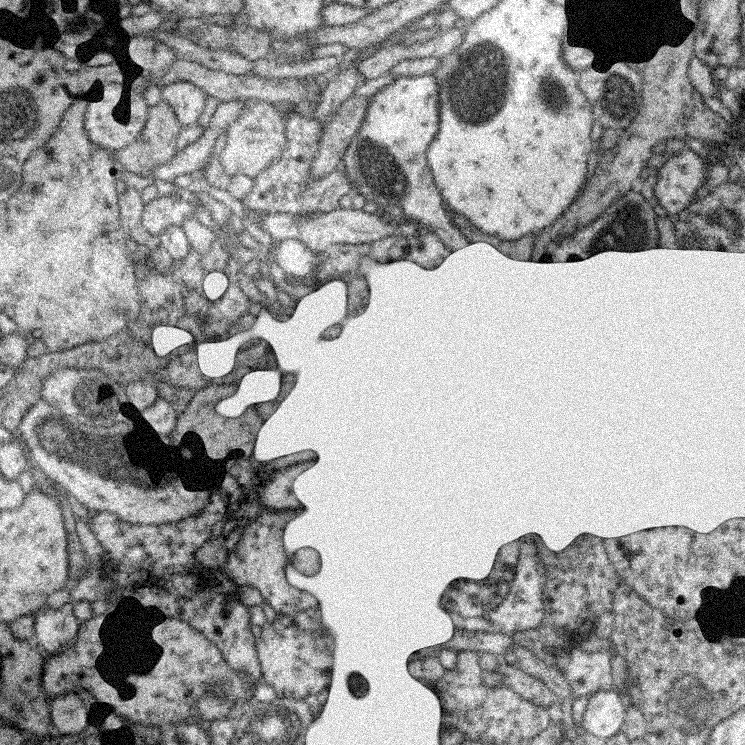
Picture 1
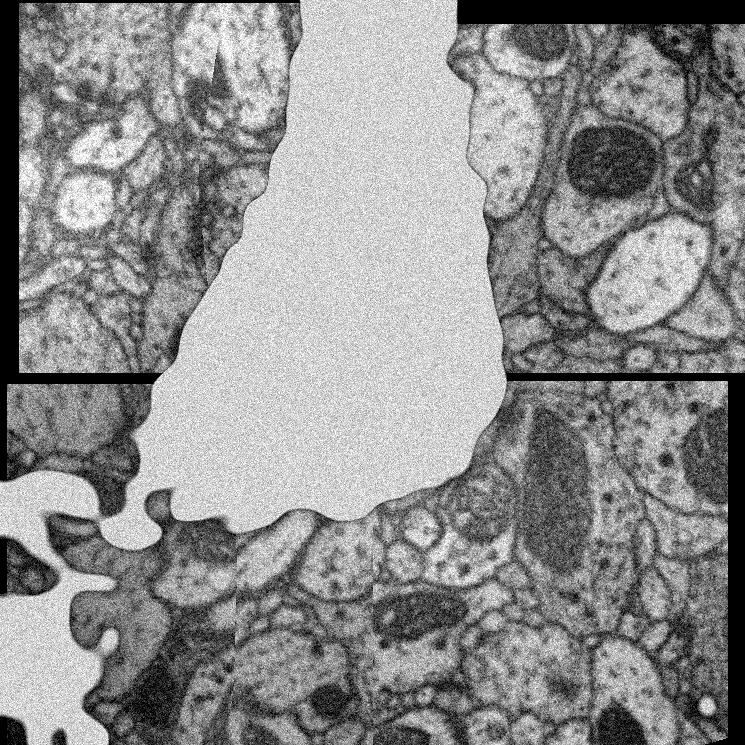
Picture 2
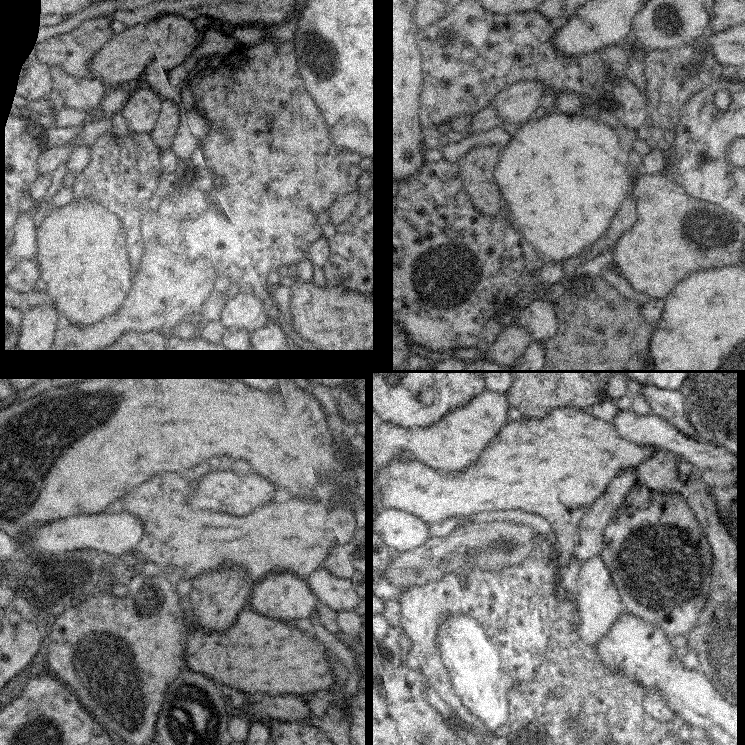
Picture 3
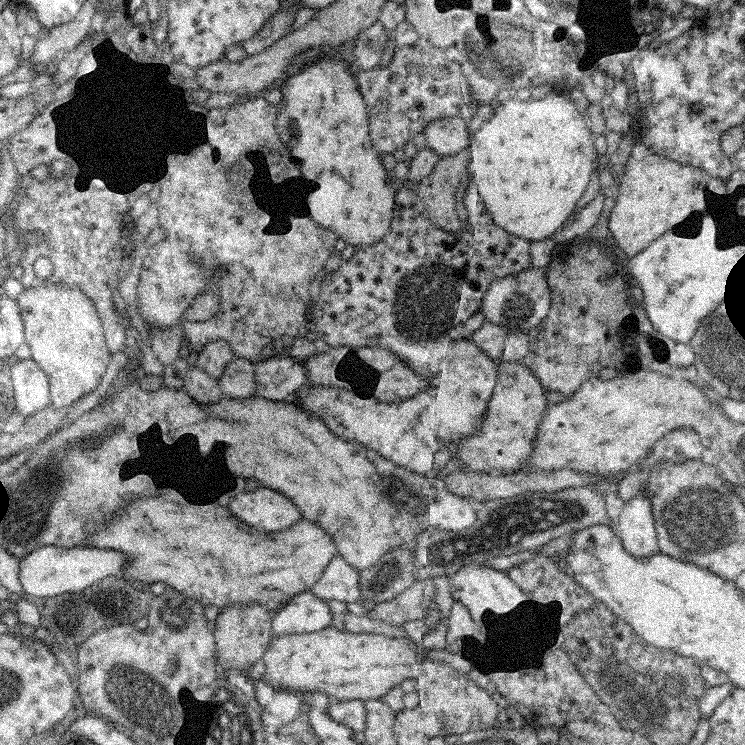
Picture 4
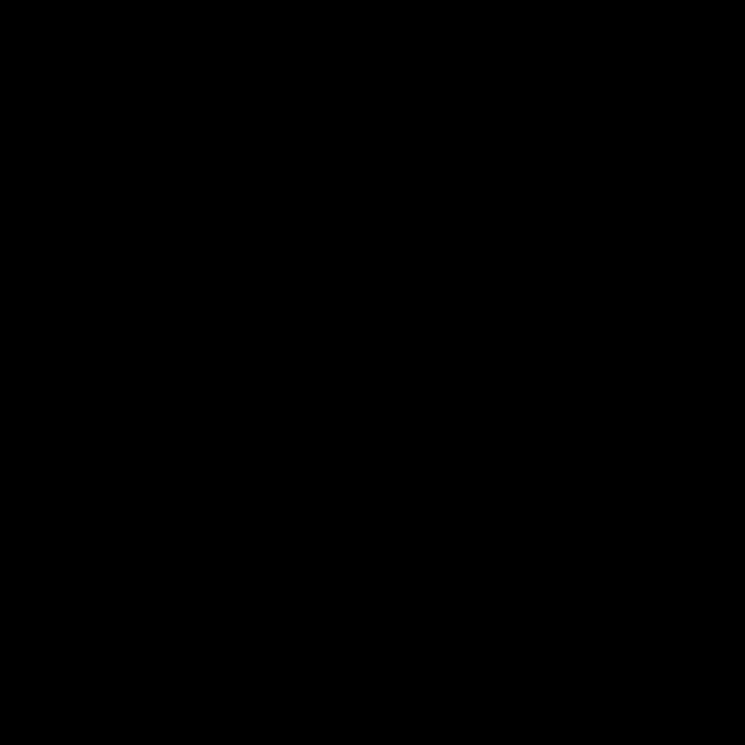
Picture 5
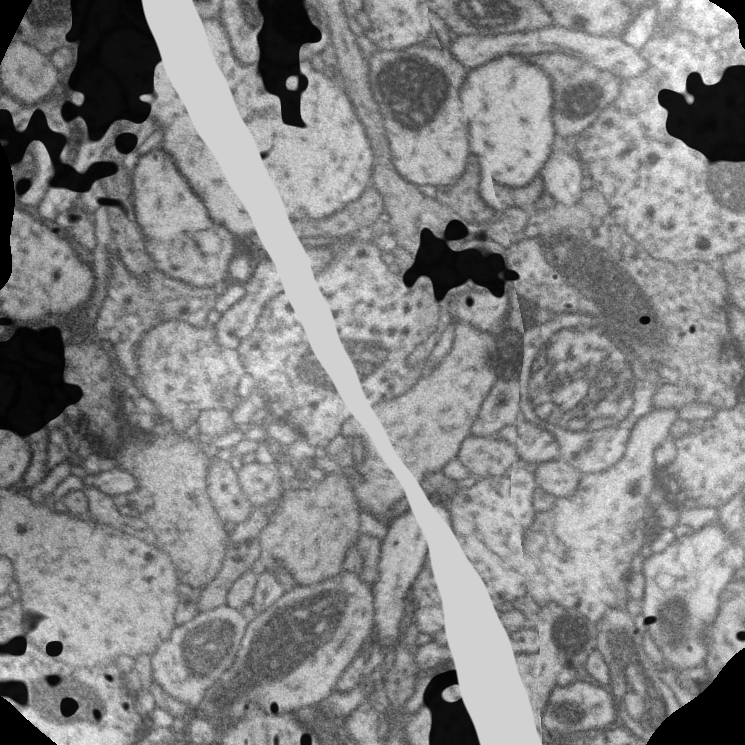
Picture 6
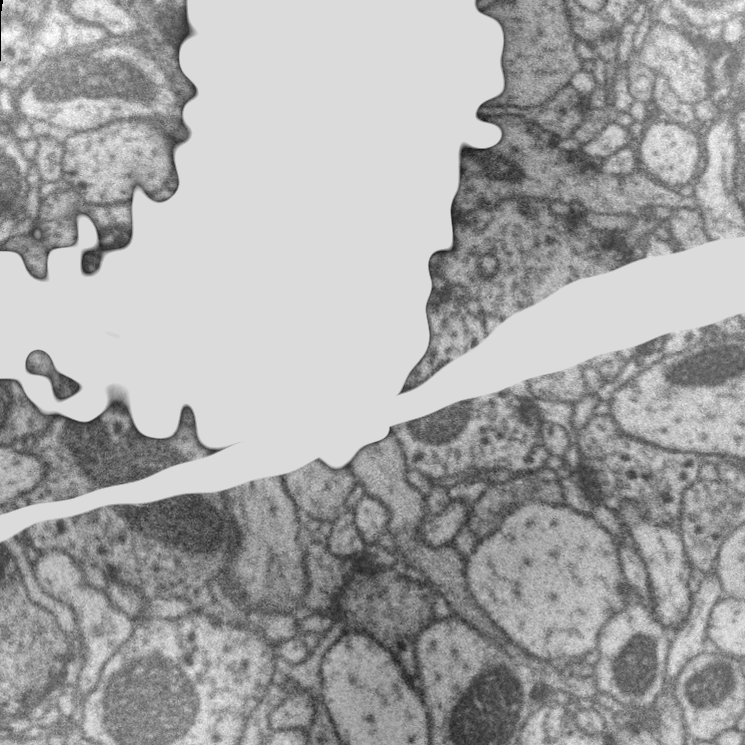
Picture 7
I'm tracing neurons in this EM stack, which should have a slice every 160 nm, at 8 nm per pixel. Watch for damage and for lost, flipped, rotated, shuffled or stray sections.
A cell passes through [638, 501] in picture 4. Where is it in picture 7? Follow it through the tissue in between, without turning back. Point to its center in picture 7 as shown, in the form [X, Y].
[102, 628]

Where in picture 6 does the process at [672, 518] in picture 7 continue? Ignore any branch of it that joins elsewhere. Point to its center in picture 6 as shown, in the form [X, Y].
[131, 309]

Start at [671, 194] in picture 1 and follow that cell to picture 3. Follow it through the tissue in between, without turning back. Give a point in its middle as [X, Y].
[698, 160]

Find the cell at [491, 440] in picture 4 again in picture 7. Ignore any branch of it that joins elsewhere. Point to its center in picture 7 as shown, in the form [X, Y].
[313, 469]

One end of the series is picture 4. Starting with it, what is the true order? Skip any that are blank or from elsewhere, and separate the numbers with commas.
4, 3, 7, 2, 6, 1

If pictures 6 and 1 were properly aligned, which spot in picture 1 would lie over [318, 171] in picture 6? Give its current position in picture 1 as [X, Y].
[504, 190]

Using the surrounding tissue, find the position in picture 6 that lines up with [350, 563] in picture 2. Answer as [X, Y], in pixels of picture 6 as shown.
[495, 554]

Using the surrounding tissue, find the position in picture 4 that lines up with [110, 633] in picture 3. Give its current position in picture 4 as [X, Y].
[141, 663]

